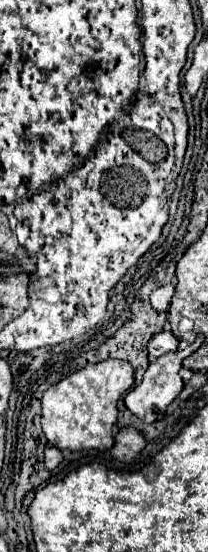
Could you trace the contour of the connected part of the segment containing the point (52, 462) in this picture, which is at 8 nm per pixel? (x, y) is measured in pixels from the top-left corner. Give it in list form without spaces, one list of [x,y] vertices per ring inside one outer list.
[[[55,447],[45,449],[45,467],[47,469],[55,469],[61,461],[63,461],[63,453],[59,449],[55,449]]]

